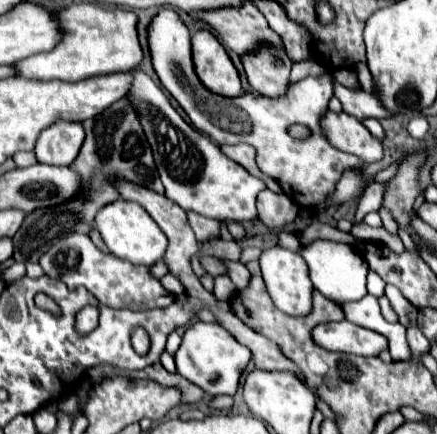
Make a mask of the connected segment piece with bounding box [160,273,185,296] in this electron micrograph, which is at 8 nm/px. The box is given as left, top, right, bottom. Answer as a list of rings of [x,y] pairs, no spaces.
[[[166,274],[160,279],[161,284],[164,288],[173,295],[179,296],[185,294],[183,285],[178,281],[176,277],[171,274]]]

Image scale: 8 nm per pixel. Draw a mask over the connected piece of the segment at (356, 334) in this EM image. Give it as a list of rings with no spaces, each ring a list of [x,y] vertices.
[[[350,321],[322,323],[314,327],[312,339],[328,351],[352,353],[362,357],[374,357],[374,355],[380,355],[380,351],[388,349],[388,339],[384,335],[372,329],[354,325]]]

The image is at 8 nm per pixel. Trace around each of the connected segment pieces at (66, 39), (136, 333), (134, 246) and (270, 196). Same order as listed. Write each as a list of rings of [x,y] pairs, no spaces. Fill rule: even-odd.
[[[80,3],[58,11],[56,19],[62,29],[60,43],[52,51],[36,53],[32,57],[18,61],[14,65],[16,77],[36,79],[36,81],[60,79],[74,83],[96,75],[130,71],[132,67],[138,67],[138,63],[142,61],[142,49],[136,33],[138,19],[132,11],[124,11],[120,7],[104,9],[102,5],[96,3]]]
[[[141,327],[134,329],[131,335],[132,346],[134,347],[134,350],[140,355],[146,354],[150,347],[150,339],[147,335],[148,334],[146,331]]]
[[[118,199],[118,201],[102,207],[96,213],[96,229],[100,231],[104,243],[112,251],[112,255],[126,259],[134,265],[154,265],[156,261],[162,259],[166,245],[168,245],[166,235],[160,231],[160,227],[154,223],[154,219],[144,211],[144,207],[140,207],[134,201],[126,201],[126,199]]]
[[[266,189],[258,197],[258,217],[272,231],[282,231],[284,225],[292,225],[298,217],[298,211],[298,205],[284,193],[278,195]]]

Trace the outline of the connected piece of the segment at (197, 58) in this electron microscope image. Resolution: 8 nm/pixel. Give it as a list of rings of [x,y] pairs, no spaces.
[[[200,29],[196,35],[192,35],[192,59],[200,81],[210,91],[228,97],[242,93],[240,77],[232,59],[208,29]]]

